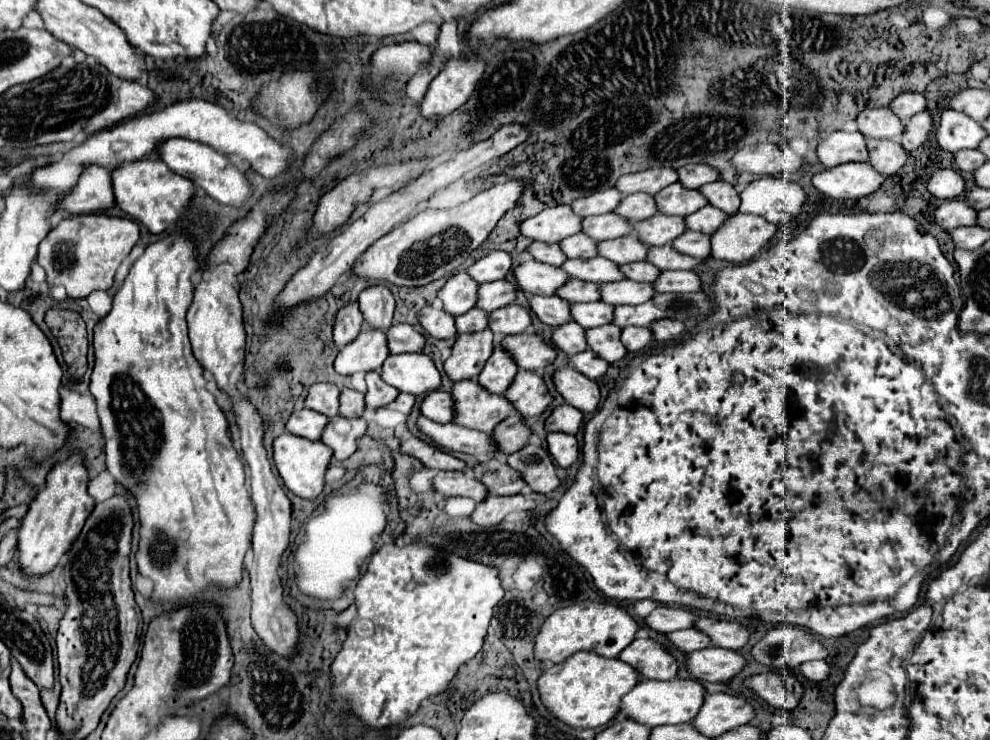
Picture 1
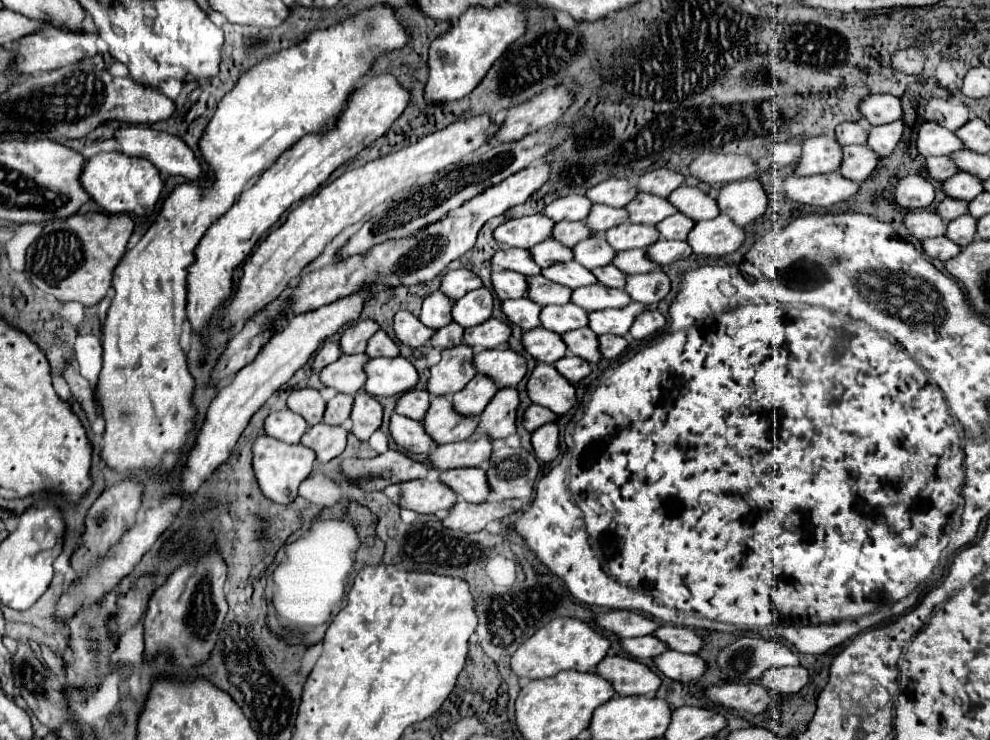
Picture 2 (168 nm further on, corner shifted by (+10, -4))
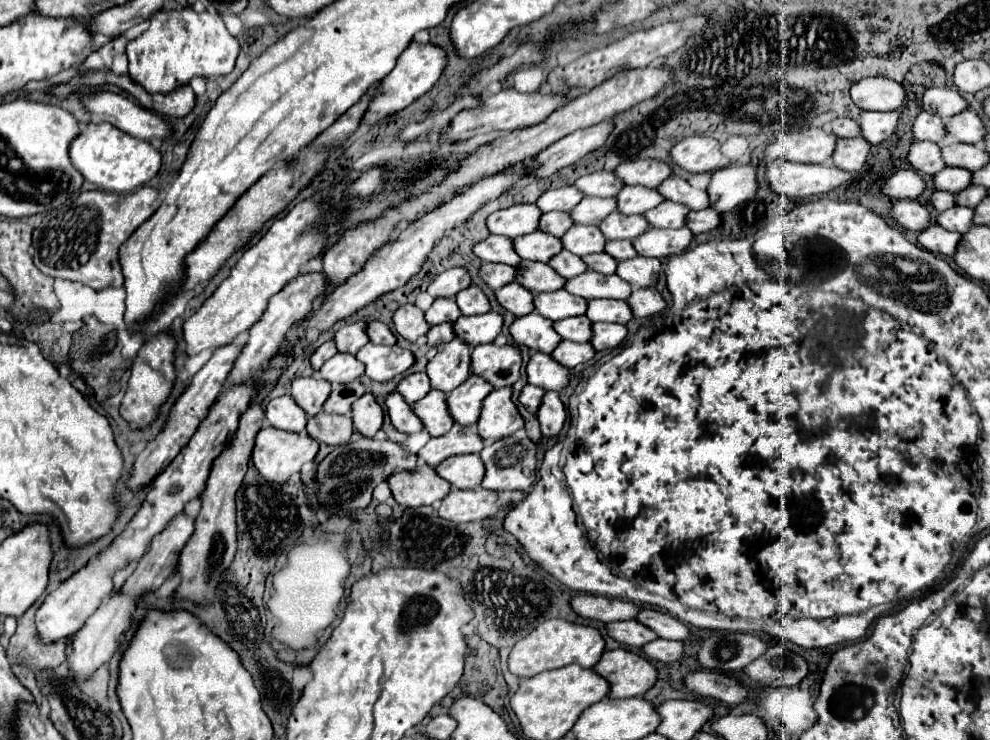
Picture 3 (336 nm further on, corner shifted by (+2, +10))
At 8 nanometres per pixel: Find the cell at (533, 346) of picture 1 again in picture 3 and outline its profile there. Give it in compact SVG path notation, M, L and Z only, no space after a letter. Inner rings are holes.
M481 344L471 354L471 374L481 376L493 388L505 388L517 382L521 352L517 346Z

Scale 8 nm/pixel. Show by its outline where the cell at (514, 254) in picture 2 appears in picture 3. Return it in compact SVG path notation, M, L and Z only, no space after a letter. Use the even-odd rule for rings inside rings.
M487 236L483 242L473 246L473 254L483 262L499 262L515 268L521 262L517 252L513 250L513 240L505 236Z

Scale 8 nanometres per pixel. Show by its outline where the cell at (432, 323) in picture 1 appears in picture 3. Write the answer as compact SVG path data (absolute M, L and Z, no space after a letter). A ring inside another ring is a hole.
M405 304L393 314L393 324L399 336L409 342L421 340L429 332L429 324L425 322L423 312L415 304Z

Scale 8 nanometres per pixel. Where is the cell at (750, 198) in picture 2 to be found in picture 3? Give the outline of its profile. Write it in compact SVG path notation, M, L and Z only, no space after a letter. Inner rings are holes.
M751 164L725 166L711 174L711 182L707 186L711 208L715 208L721 214L753 198L755 192L757 192L757 180L755 180L755 168Z

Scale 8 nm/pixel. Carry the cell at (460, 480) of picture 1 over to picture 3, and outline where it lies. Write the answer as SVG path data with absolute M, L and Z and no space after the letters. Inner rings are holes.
M419 464L415 470L409 472L395 472L393 476L389 476L387 484L395 502L407 508L441 502L451 490L451 484L437 476L435 468L427 464Z

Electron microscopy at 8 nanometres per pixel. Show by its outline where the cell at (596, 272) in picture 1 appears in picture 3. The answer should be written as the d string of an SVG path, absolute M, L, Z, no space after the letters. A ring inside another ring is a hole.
M561 250L557 256L553 256L553 258L549 260L549 266L551 266L559 276L563 276L565 280L575 278L575 276L579 276L581 272L587 270L585 264L583 264L583 260L581 260L579 256L575 256L575 254L567 252L567 250Z

